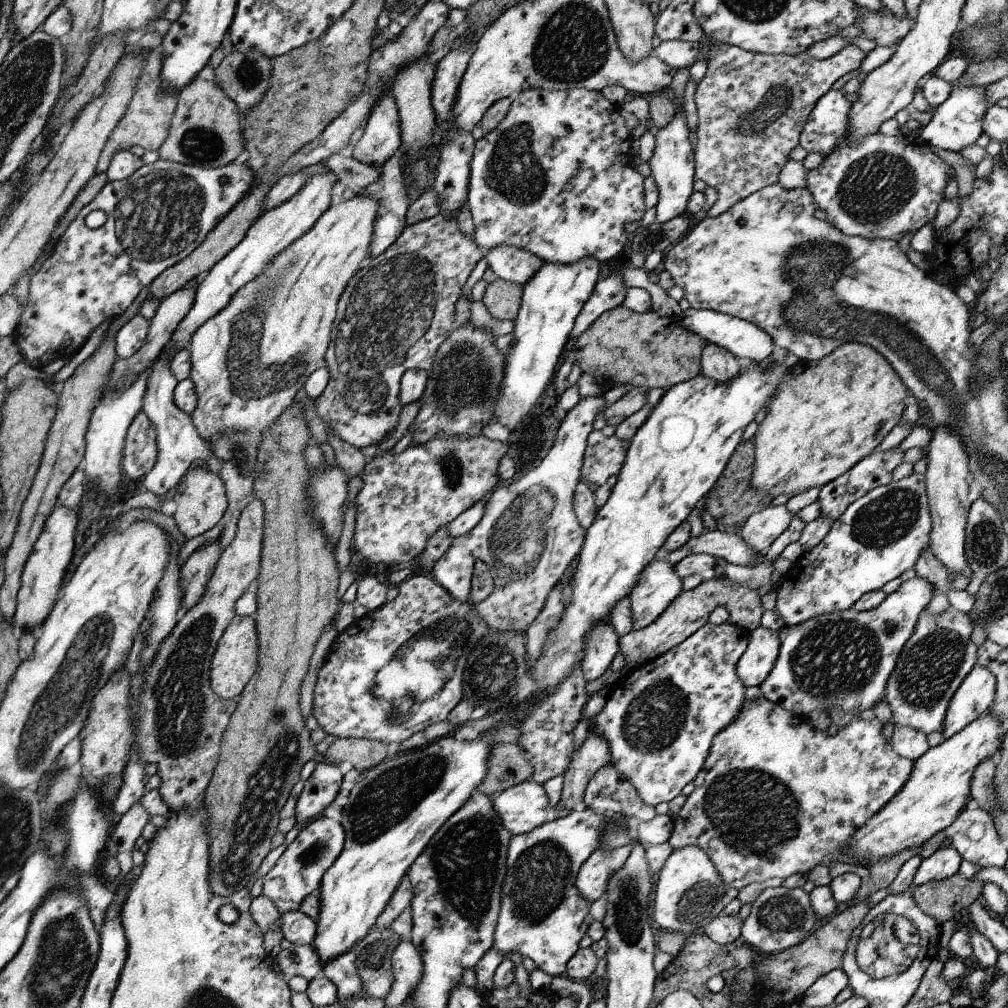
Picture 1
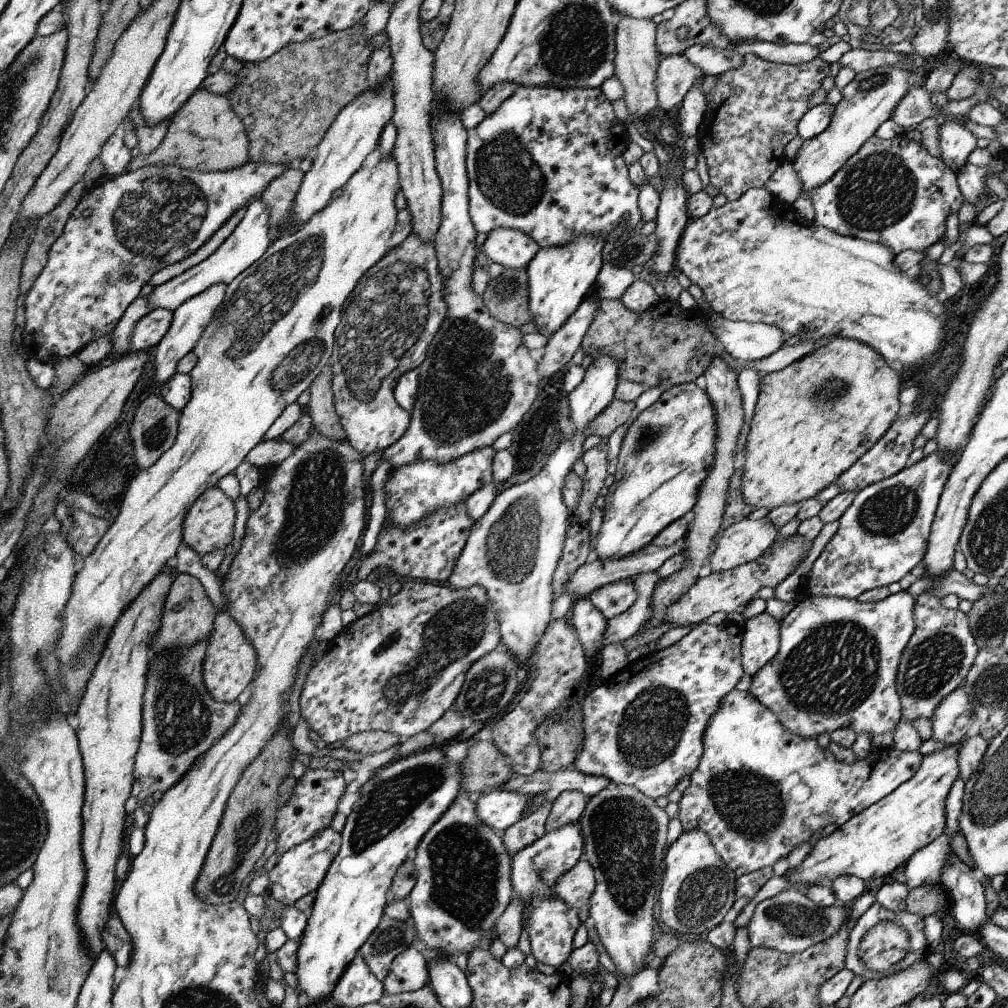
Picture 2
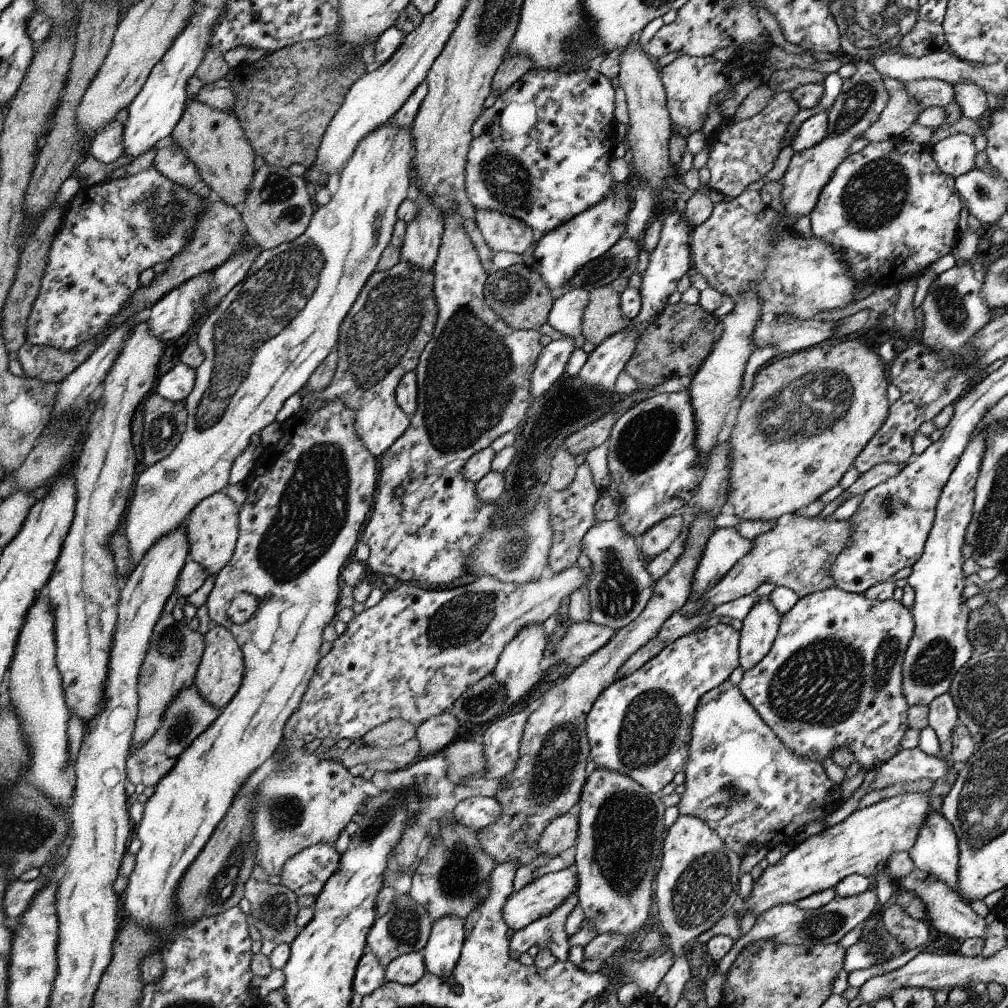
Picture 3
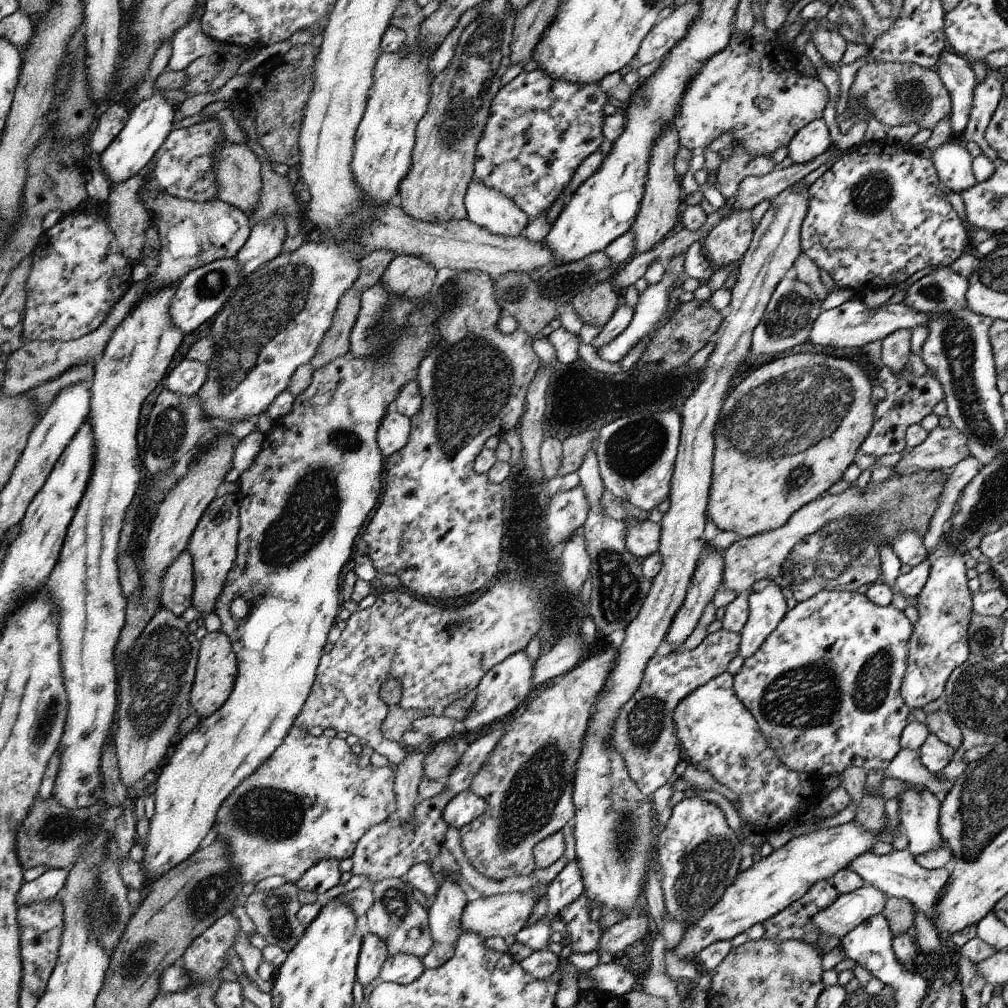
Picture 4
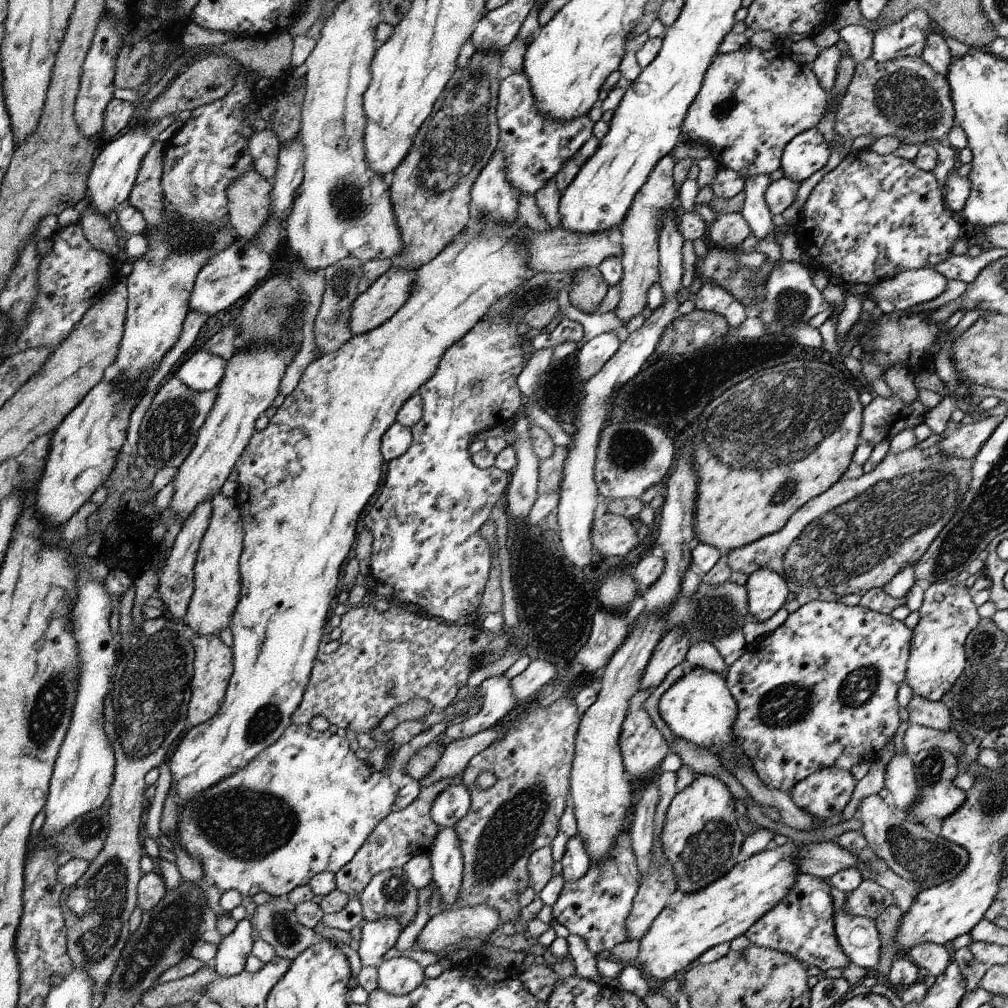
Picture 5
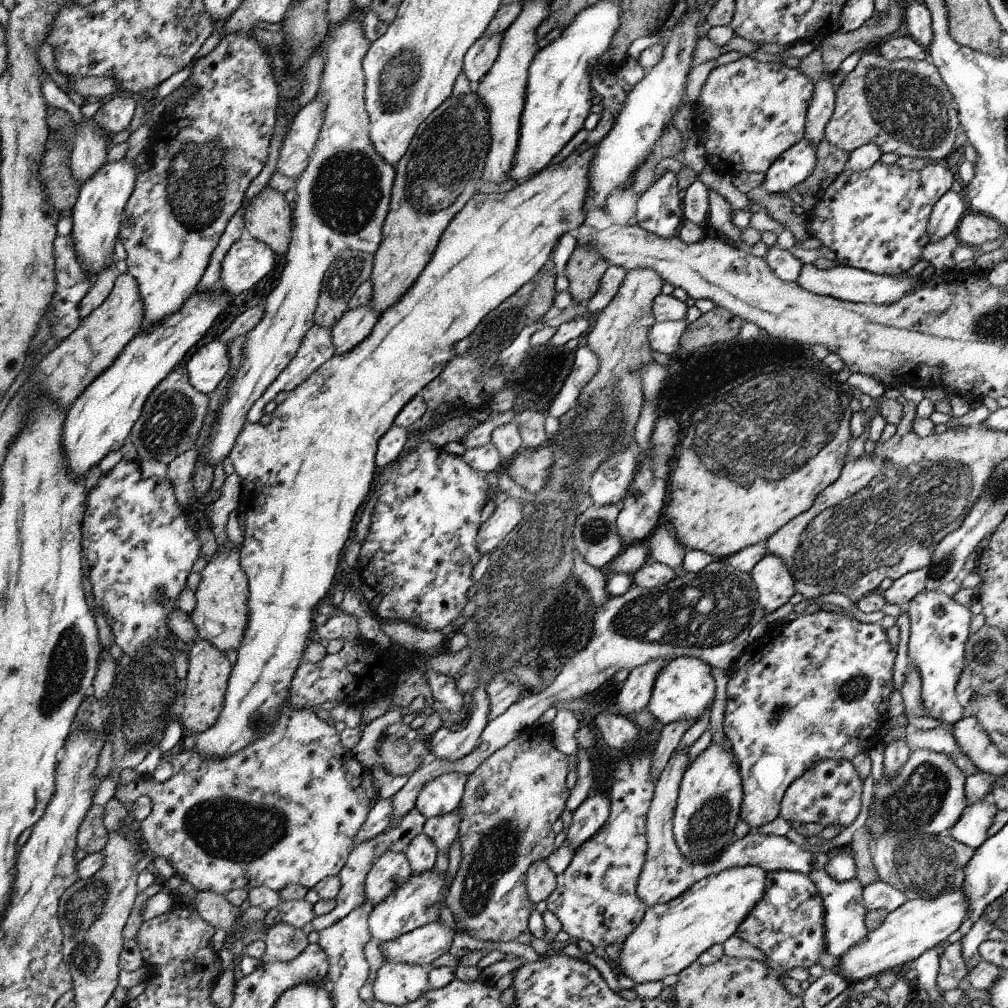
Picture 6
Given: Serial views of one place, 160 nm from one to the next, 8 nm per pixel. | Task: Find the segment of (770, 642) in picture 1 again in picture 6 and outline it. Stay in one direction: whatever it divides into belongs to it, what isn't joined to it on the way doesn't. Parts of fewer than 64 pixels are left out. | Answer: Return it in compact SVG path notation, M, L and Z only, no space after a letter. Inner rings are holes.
M764 555L750 574L759 592L759 603L768 613L784 606L797 592L788 567L776 555Z

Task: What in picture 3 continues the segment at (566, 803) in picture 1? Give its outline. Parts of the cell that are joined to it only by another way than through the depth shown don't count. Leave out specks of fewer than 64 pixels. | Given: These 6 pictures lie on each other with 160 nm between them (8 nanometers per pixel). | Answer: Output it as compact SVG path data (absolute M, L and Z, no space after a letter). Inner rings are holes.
M576 804L566 815L555 818L547 826L546 832L539 838L539 854L545 855L551 859L576 844L578 814L579 805Z

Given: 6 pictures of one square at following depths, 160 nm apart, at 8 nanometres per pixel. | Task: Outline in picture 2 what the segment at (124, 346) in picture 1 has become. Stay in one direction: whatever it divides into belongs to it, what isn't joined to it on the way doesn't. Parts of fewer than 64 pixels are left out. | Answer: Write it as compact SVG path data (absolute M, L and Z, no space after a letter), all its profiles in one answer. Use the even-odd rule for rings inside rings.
M161 308L154 309L143 316L132 331L129 352L153 350L166 336L173 320L174 311Z

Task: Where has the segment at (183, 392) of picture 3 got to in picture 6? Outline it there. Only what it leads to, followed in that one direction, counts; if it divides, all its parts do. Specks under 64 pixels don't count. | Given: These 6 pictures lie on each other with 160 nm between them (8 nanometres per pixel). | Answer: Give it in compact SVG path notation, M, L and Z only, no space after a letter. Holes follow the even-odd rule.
M222 338L214 339L188 360L186 371L191 385L201 393L210 395L218 388L220 381L231 370L230 348Z

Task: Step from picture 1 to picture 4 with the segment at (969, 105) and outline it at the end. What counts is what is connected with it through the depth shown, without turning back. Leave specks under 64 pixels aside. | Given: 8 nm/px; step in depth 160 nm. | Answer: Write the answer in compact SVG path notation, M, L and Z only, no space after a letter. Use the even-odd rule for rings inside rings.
M953 139L932 151L938 178L953 192L961 193L976 183L972 160L962 141Z

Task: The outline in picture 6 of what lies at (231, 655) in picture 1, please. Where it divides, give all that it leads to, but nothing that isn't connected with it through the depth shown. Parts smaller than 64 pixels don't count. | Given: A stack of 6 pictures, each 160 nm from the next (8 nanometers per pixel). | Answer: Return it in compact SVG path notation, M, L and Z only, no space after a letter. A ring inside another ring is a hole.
M198 639L187 650L188 673L183 690L184 715L181 726L185 733L203 733L219 720L226 700L227 686L230 684L232 664L212 643Z

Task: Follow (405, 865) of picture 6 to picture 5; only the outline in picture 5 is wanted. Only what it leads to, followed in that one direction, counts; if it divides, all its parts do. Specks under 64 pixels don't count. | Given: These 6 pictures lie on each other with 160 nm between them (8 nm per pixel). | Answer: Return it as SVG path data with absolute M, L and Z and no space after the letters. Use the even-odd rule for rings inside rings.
M402 867L375 874L359 899L367 921L396 917L405 927L415 918L418 908L417 888Z

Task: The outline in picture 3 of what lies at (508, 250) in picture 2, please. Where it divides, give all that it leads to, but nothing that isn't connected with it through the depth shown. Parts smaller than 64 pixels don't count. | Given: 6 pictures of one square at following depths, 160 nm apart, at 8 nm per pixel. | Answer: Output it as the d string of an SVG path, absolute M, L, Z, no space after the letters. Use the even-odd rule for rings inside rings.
M478 209L475 223L494 254L502 250L522 254L530 248L534 240L533 228L509 214Z

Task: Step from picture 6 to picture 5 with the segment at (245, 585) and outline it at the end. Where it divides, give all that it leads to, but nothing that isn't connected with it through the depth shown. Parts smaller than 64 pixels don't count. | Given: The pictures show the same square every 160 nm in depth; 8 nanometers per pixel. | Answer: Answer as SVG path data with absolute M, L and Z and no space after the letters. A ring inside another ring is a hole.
M216 493L212 498L213 511L208 528L203 534L197 557L193 568L193 595L189 602L187 611L182 620L192 627L194 635L218 635L224 628L228 628L239 603L241 593L241 576L238 572L238 560L242 552L242 538L246 536L245 530L242 530L242 518L236 510L236 502L232 497L226 498L224 494Z

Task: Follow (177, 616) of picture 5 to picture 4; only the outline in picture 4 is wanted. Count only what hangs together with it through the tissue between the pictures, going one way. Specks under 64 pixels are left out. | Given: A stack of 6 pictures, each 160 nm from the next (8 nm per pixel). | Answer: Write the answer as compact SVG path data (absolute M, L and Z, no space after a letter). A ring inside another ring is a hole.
M184 549L164 576L162 606L182 616L186 608L191 606L194 587L193 560L187 549Z

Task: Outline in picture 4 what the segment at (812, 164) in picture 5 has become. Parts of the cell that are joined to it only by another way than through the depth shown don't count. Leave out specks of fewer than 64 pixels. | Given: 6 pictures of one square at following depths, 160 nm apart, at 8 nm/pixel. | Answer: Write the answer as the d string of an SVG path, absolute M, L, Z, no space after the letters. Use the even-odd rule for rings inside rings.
M816 119L801 128L787 144L787 156L794 165L803 164L823 155L833 141L823 119Z

